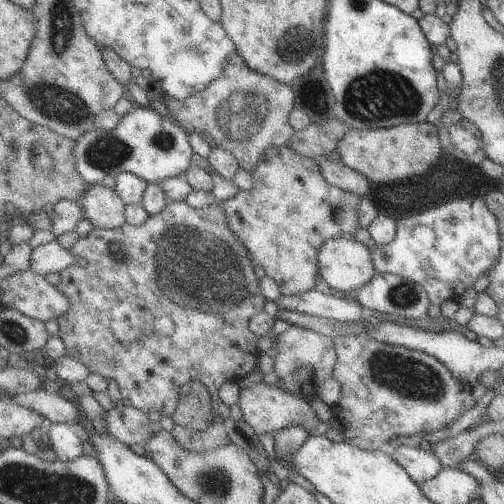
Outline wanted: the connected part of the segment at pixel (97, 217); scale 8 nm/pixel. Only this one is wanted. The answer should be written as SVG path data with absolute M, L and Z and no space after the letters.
M100 183L89 186L80 200L84 218L90 220L94 229L119 229L127 222L125 219L125 204L114 189L104 187Z

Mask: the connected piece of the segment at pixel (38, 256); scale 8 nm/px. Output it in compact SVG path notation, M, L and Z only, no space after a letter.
M56 239L46 242L31 252L29 268L43 277L61 273L73 263L73 256Z

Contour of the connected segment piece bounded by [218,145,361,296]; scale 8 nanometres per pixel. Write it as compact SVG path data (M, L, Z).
M286 145L268 147L259 158L253 173L253 188L240 190L231 199L218 203L227 214L230 230L245 246L252 259L253 266L264 268L279 286L282 295L296 295L308 292L316 286L316 274L319 273L317 256L324 241L337 238L354 239L359 225L359 204L361 198L332 186L320 174L318 161L302 156L298 151Z

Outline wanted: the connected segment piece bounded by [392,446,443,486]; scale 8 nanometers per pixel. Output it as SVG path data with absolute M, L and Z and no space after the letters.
M407 446L397 447L392 458L418 486L433 479L443 469L434 453Z

